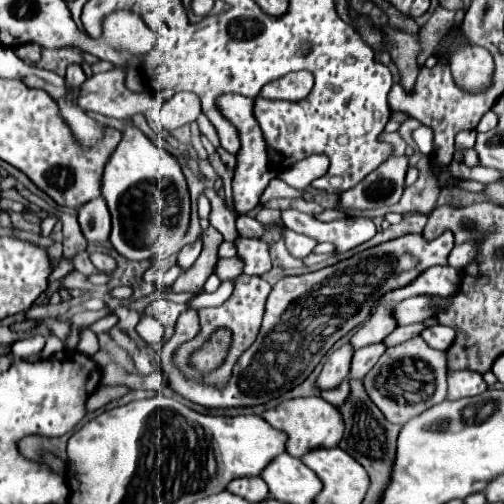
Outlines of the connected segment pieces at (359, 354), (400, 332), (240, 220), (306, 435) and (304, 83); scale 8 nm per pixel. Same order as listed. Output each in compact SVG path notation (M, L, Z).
M375 343L363 349L357 349L353 353L353 361L351 361L351 371L349 371L349 379L363 379L373 365L377 363L377 359L383 355L385 345L383 343Z
M413 323L413 325L397 327L397 329L393 329L393 333L389 333L389 337L385 337L385 345L389 345L389 347L391 345L399 345L399 343L403 343L403 341L419 335L423 329L425 329L423 323Z
M239 215L237 217L237 231L243 237L261 237L265 233L265 225L253 217Z
M299 397L279 403L277 407L263 413L263 419L273 425L275 429L281 429L289 435L287 441L287 453L293 457L303 457L303 453L315 451L315 449L329 449L339 447L341 437L345 433L345 423L341 421L341 413L337 407L327 403L323 397Z
M301 71L301 73L291 73L291 75L285 75L273 83L267 83L259 97L263 99L285 99L285 101L297 101L297 99L303 99L305 95L309 95L313 87L313 75L307 73L307 71Z

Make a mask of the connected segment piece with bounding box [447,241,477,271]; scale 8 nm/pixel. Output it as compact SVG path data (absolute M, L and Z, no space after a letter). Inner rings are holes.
M463 243L463 245L455 245L455 249L451 251L451 255L449 255L449 259L447 259L447 263L451 265L451 267L455 267L457 271L461 271L473 257L475 257L475 251L477 251L477 247L475 247L475 243Z

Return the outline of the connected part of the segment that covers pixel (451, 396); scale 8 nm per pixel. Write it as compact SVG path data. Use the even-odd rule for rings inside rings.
M451 371L447 375L447 383L449 383L449 391L447 391L449 401L481 395L487 389L483 375L473 373L473 371Z

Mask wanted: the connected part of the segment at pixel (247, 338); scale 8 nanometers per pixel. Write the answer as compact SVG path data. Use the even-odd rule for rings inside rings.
M241 273L237 279L235 279L235 291L233 295L219 307L205 307L205 309L197 309L197 315L199 315L199 321L201 321L201 331L197 337L193 337L191 341L187 341L185 345L181 345L181 349L177 349L177 353L173 355L173 363L177 365L177 369L183 369L183 377L189 377L189 379L197 379L197 373L193 373L189 367L187 367L187 359L189 355L199 349L207 339L209 335L217 329L217 327L229 327L231 333L233 333L233 343L229 347L229 353L225 362L215 371L211 372L205 377L205 382L208 385L214 386L216 388L221 388L229 383L231 379L231 371L233 371L233 365L237 363L237 359L241 357L241 353L245 353L257 333L259 333L259 327L261 327L261 319L263 319L263 309L265 309L265 301L271 293L271 285L267 281L263 281L261 277L249 277L245 273Z

